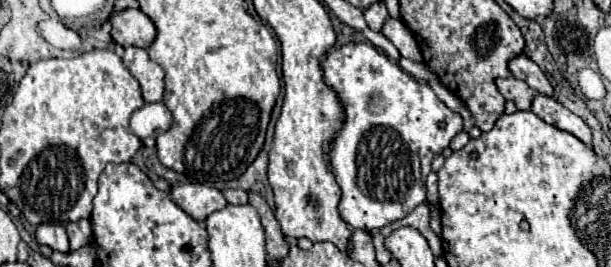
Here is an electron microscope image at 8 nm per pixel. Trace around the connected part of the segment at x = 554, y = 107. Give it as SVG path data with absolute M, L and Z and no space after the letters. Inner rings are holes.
M536 94L532 100L532 108L530 108L538 118L542 118L546 124L556 126L564 132L574 134L578 140L582 140L586 146L592 146L592 134L590 128L586 126L586 122L572 114L568 108L564 108L558 100L548 98L544 94Z

